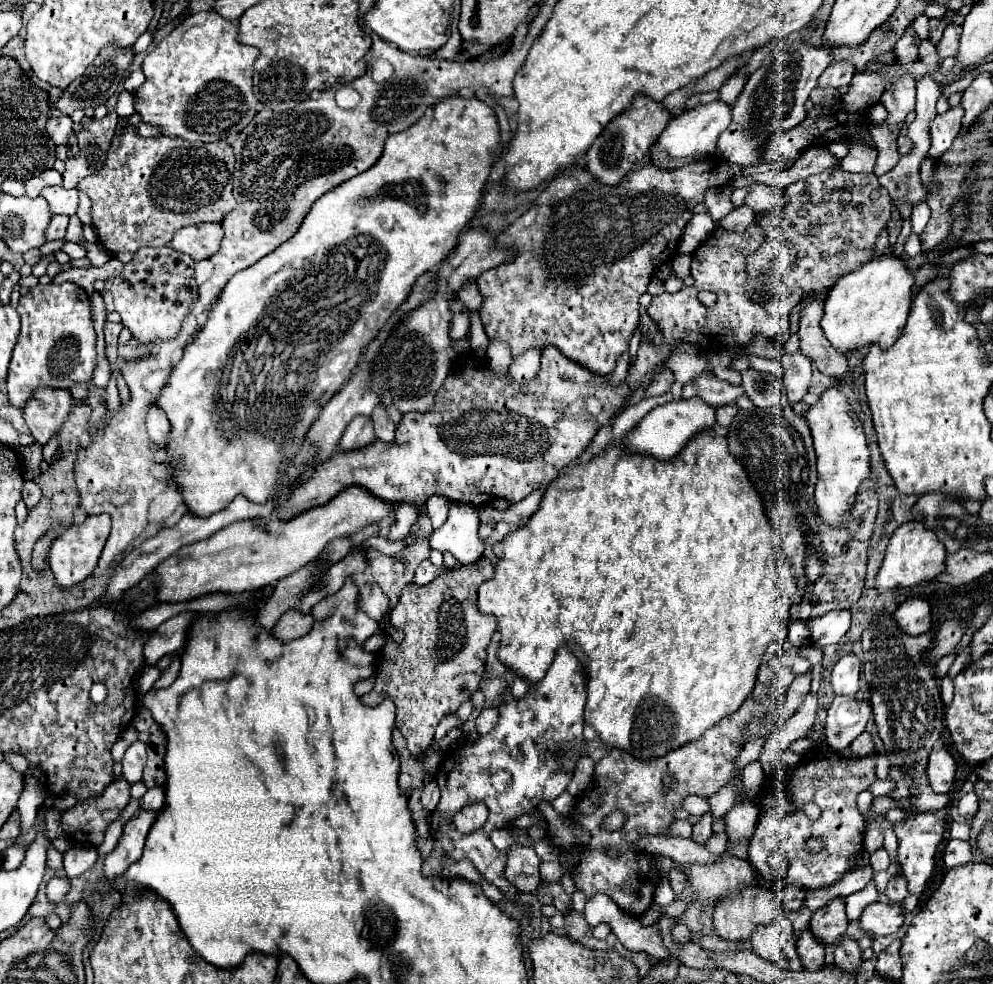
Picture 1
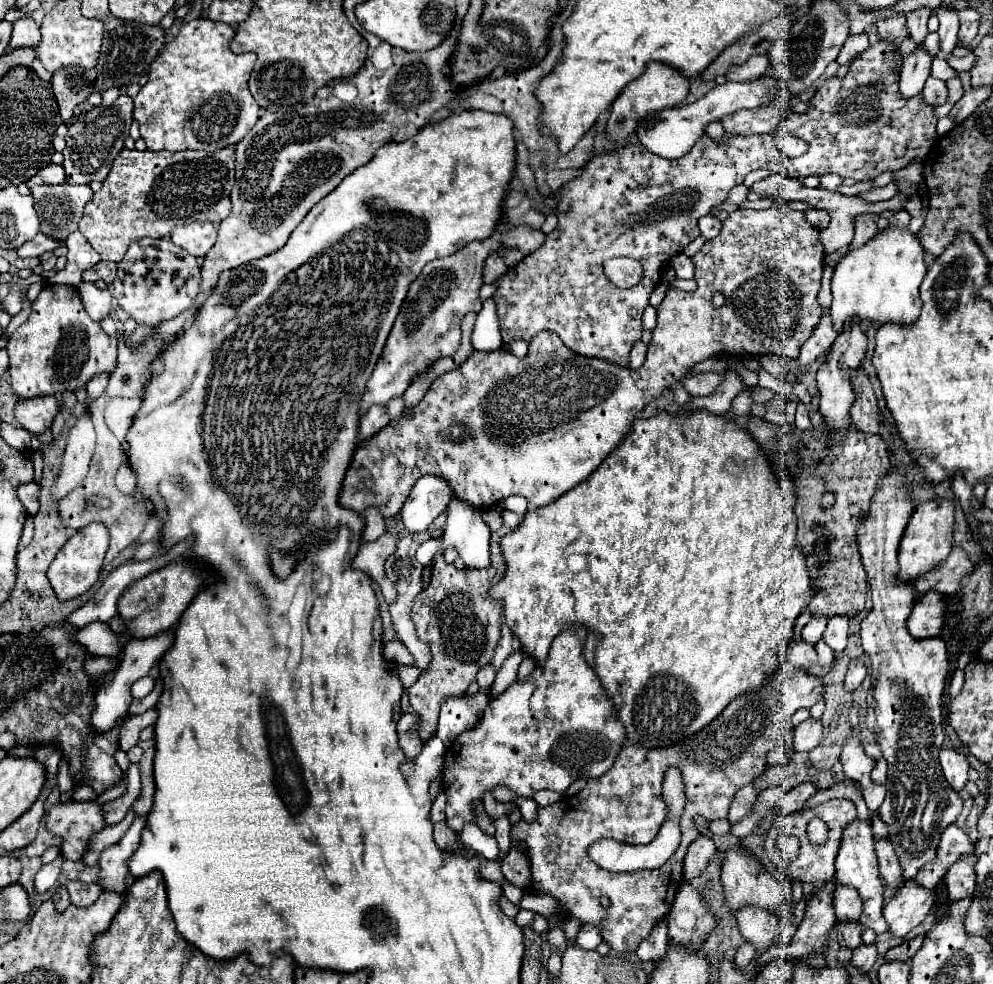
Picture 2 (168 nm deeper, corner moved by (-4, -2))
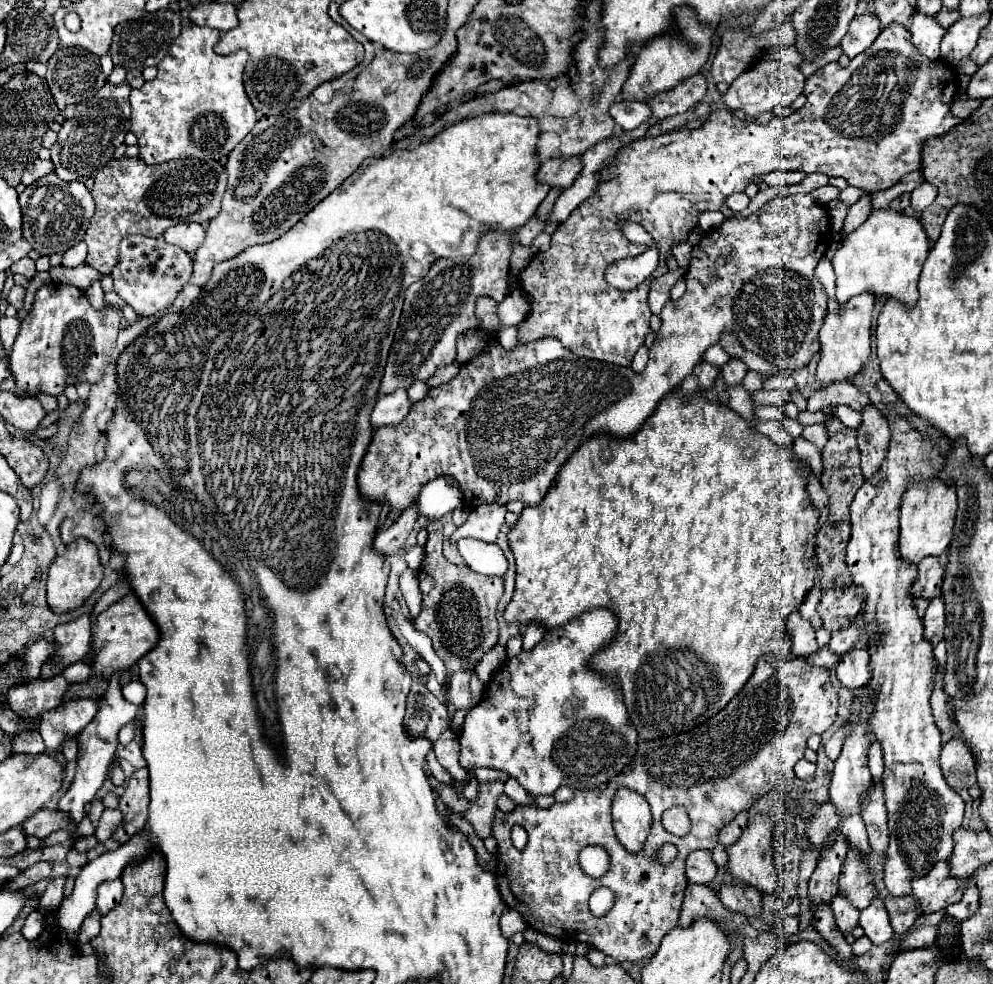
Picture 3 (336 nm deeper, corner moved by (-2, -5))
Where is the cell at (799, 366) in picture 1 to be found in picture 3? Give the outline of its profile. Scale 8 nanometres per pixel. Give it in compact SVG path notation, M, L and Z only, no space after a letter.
M818 423L818 425L808 425L804 427L804 433L802 433L804 439L808 439L810 443L814 443L820 451L824 449L826 441L828 441L828 431L826 431L826 425L824 423Z

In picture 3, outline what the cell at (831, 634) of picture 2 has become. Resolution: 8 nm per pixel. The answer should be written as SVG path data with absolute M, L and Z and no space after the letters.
M856 625L842 629L838 633L832 633L832 641L830 641L830 649L838 655L844 655L848 649L852 649L856 645L856 641L860 641L860 629Z

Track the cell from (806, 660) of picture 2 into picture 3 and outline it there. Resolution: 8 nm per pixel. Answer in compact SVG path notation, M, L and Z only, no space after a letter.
M794 611L788 619L788 635L792 637L792 655L808 657L818 651L812 623L808 619L802 619L798 611Z

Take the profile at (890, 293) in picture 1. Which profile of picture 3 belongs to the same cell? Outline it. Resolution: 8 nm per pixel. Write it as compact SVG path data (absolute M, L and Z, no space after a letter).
M872 209L868 219L844 237L844 243L832 257L838 301L848 301L852 295L872 289L876 297L894 297L904 305L914 305L918 301L918 279L928 251L928 235L916 217L894 209Z

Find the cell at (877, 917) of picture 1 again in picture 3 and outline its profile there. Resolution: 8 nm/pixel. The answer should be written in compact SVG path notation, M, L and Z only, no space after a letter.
M938 861L928 875L912 881L912 895L916 899L920 899L922 909L924 909L924 915L928 915L928 913L934 913L934 911L944 909L950 903L958 903L962 899L962 895L964 895L964 883L966 883L964 879L950 877L950 873L948 873L948 861Z

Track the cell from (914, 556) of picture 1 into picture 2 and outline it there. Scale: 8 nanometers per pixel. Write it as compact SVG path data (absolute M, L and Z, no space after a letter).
M950 500L924 502L920 504L904 530L900 550L898 550L898 580L912 582L918 576L934 570L952 550L952 526L954 526L954 506Z

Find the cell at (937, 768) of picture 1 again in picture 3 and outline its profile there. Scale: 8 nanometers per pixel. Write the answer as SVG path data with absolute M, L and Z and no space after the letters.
M954 737L944 745L940 765L948 785L954 791L968 789L976 783L976 761L964 739Z

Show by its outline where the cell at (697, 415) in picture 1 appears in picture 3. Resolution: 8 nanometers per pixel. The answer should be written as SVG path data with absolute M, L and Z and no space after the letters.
M730 359L726 365L722 365L720 371L722 371L724 379L726 379L726 385L740 385L746 371L748 371L748 367L738 359Z

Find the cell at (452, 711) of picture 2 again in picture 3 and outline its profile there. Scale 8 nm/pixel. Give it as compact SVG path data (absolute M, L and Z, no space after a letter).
M456 671L450 677L450 685L448 685L448 701L454 703L456 709L470 709L472 707L472 697L470 697L470 689L468 689L468 681L470 675L474 671Z

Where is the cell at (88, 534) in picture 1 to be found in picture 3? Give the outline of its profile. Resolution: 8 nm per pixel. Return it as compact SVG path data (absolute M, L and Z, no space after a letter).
M74 541L66 547L64 555L58 555L48 571L46 583L46 597L48 605L54 613L74 611L86 603L86 599L98 589L102 581L102 565L98 559L98 549L90 541Z

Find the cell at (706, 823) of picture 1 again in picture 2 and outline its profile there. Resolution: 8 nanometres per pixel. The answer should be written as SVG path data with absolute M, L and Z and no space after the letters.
M698 836L690 846L688 846L688 854L684 858L684 878L692 880L694 876L698 876L710 862L712 854L714 854L716 846L712 842L712 838L708 836Z

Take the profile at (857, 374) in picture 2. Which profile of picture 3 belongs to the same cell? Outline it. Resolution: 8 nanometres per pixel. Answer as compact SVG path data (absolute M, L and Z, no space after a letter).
M868 405L862 411L862 417L864 417L864 423L856 431L858 447L862 453L860 467L862 467L864 479L868 479L872 485L876 485L880 481L878 469L880 469L882 459L886 457L886 449L888 449L890 429L888 429L888 421L886 421L884 413L876 405Z

